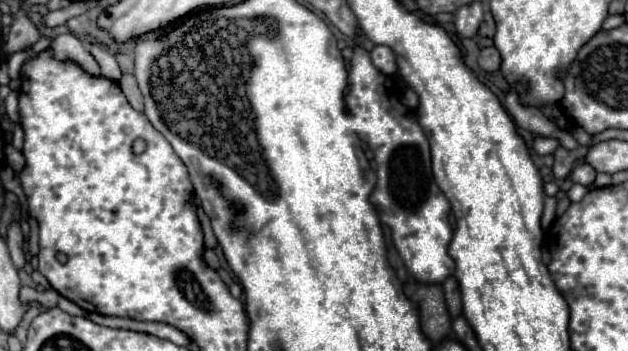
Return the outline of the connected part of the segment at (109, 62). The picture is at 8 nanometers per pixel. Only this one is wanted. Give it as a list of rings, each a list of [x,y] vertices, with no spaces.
[[[94,44],[94,47],[92,47],[92,57],[98,61],[100,71],[102,71],[102,77],[106,77],[110,81],[120,81],[120,77],[122,77],[120,67],[118,67],[116,59],[108,51],[104,51],[102,47]]]

